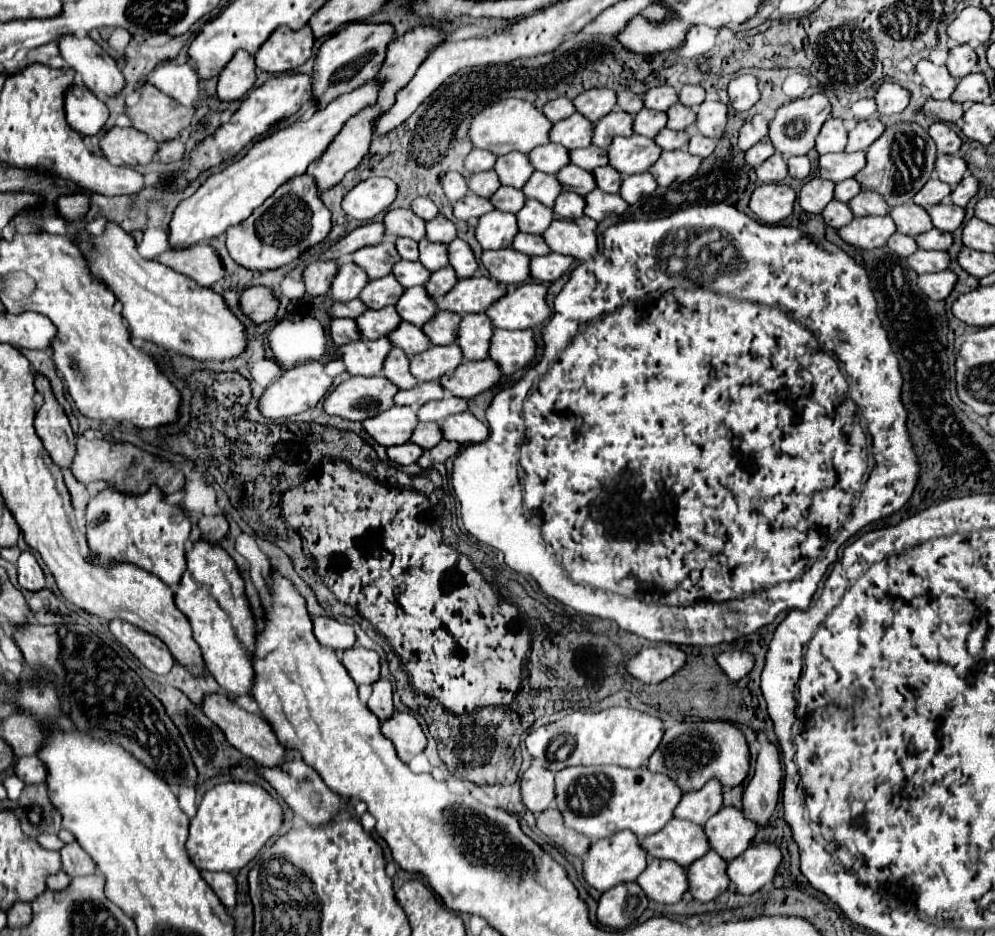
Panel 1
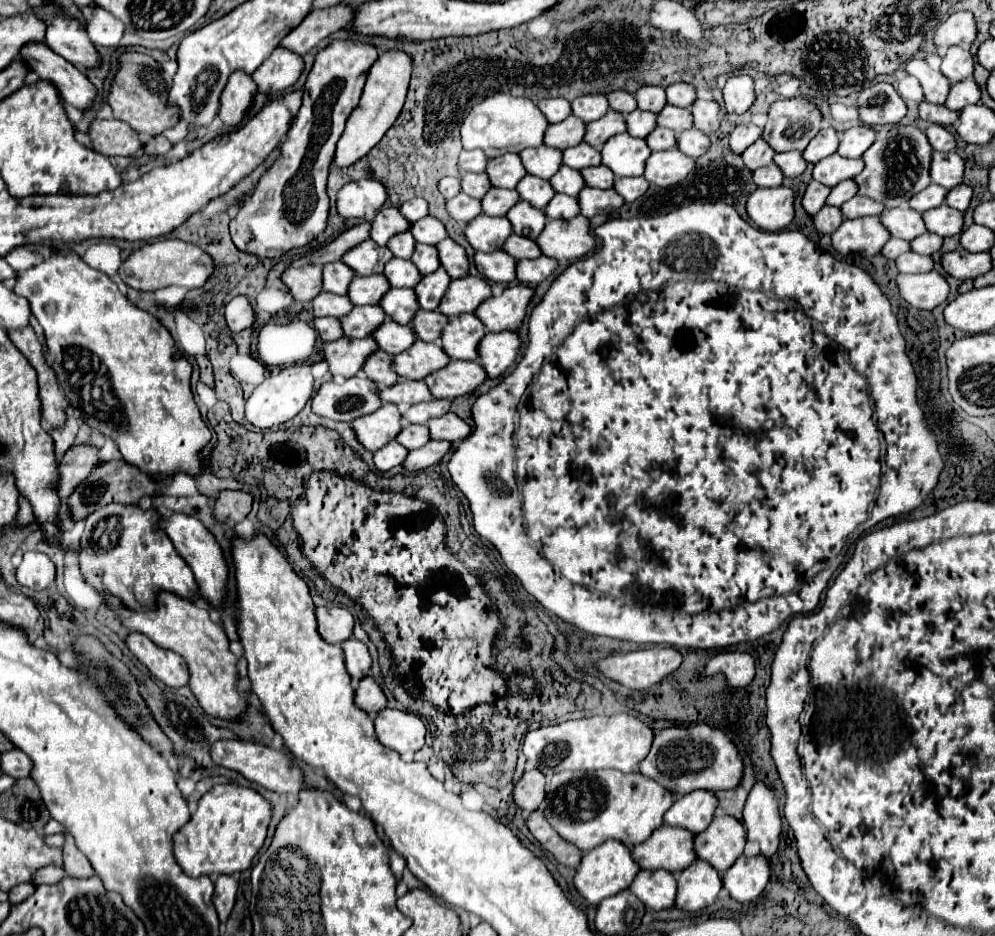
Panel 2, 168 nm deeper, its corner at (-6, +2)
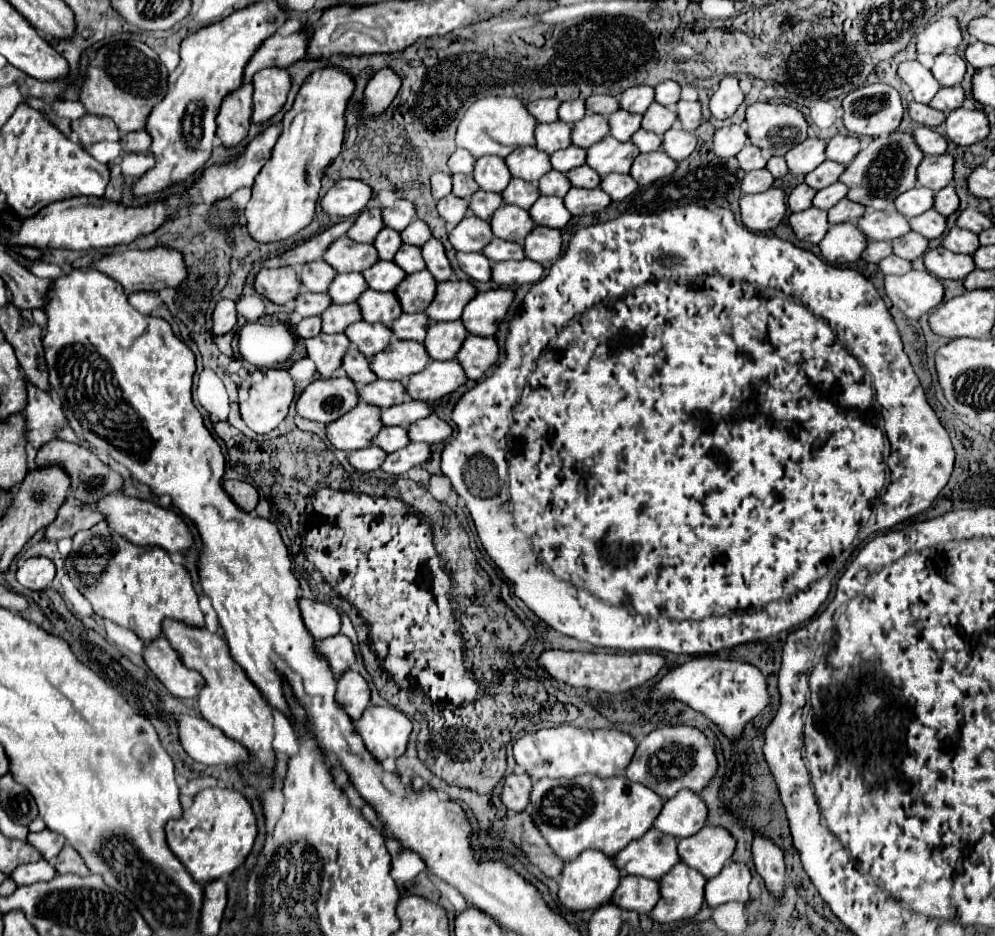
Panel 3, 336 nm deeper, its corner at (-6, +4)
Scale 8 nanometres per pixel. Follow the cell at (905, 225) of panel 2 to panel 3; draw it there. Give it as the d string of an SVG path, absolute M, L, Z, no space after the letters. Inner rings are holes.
M888 208L888 210L880 210L880 212L866 212L858 220L856 226L864 232L864 236L870 242L878 242L878 240L892 242L892 240L904 236L906 232L910 232L908 220L896 208Z

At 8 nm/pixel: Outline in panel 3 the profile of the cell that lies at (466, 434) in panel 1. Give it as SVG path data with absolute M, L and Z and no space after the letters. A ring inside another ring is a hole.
M430 414L422 420L412 422L408 426L408 438L410 442L426 442L426 444L436 444L436 442L446 442L452 436L452 428L440 420L436 414Z

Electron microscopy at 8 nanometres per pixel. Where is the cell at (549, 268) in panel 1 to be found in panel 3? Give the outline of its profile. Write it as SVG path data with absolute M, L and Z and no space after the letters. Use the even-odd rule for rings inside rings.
M508 260L492 264L492 282L500 286L520 286L520 284L534 284L542 276L542 264L534 260Z

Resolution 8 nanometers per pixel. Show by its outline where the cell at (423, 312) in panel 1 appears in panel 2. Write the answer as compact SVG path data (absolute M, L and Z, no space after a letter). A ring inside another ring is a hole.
M392 288L384 294L380 300L380 306L398 324L410 324L412 316L420 310L420 304L416 300L416 292L412 288Z

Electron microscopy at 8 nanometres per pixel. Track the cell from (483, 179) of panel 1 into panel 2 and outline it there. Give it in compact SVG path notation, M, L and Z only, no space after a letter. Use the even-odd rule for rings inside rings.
M468 172L468 174L462 176L462 182L460 182L460 184L462 184L462 192L464 192L464 194L468 194L468 196L472 196L472 198L478 198L478 200L482 200L484 194L492 188L486 172L482 172L482 174L472 174L472 172Z

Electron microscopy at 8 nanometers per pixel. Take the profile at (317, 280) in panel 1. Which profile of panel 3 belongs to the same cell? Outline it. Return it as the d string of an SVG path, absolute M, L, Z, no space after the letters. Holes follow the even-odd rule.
M262 268L254 280L256 294L264 296L274 304L286 304L294 300L300 288L302 284L292 268L276 268L276 270Z

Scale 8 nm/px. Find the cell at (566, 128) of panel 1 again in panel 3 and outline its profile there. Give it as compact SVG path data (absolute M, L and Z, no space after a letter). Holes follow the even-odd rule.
M552 122L552 124L538 124L534 130L536 138L536 148L554 154L560 148L566 148L570 144L570 132L572 128L566 122Z

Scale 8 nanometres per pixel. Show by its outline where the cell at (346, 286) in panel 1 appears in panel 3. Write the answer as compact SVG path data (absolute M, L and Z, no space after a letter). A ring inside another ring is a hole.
M324 260L310 262L308 266L298 268L298 278L302 282L302 288L308 292L326 292L332 278L336 276L336 270L328 266Z

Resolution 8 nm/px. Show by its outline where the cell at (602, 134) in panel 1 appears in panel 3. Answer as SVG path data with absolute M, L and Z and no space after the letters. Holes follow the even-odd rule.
M588 112L580 122L572 124L572 144L588 148L608 134L608 120L600 114Z

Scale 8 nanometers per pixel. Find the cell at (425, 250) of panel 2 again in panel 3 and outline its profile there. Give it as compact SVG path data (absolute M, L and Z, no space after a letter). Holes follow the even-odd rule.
M404 244L396 258L394 258L394 264L398 264L406 274L412 274L412 272L418 272L418 270L424 270L424 260L420 256L420 248L416 246L408 246Z

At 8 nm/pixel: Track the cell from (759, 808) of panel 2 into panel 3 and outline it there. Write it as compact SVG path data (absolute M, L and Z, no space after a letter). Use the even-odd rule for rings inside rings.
M756 834L752 844L752 856L758 874L764 878L766 890L774 898L782 898L786 892L786 866L782 850L774 842Z

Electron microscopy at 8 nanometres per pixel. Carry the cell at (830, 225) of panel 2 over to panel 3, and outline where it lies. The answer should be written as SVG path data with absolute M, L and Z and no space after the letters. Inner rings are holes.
M808 208L804 212L792 214L788 222L790 222L790 226L792 226L792 230L800 242L818 244L828 230L826 212L818 210L818 208Z

